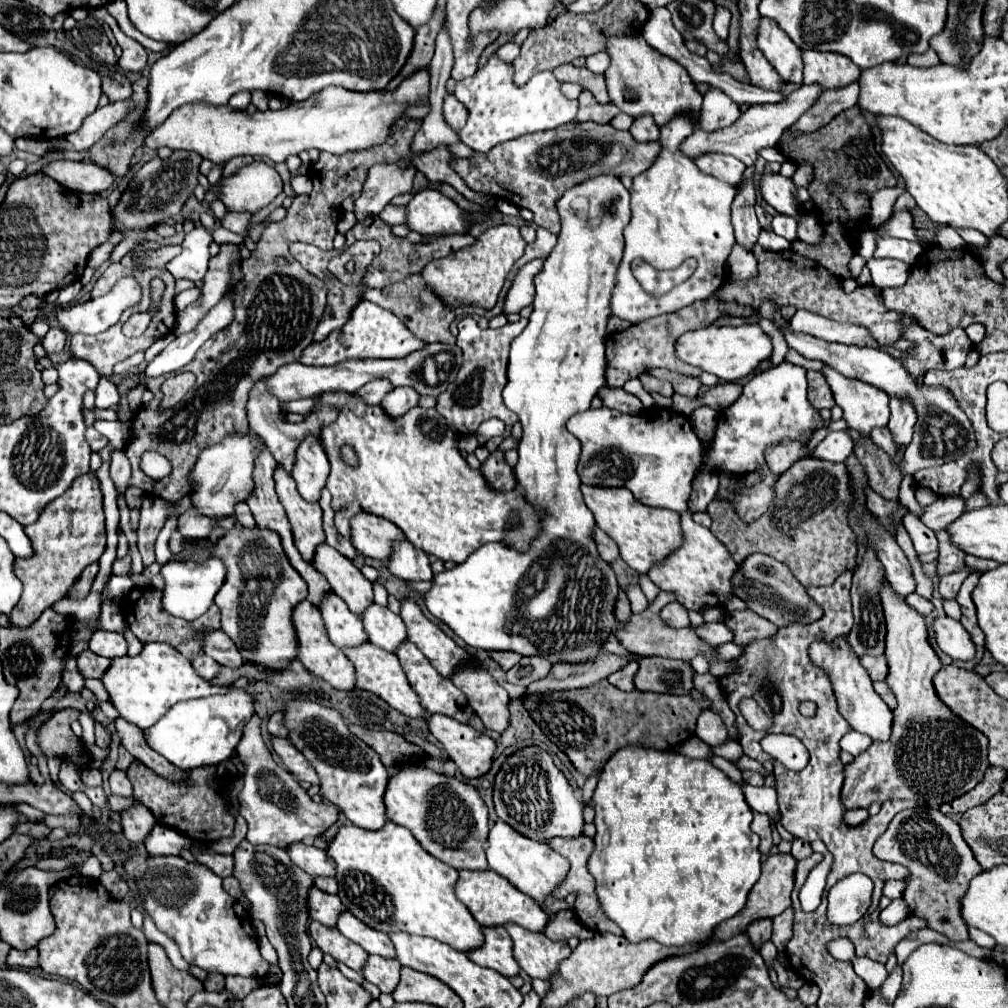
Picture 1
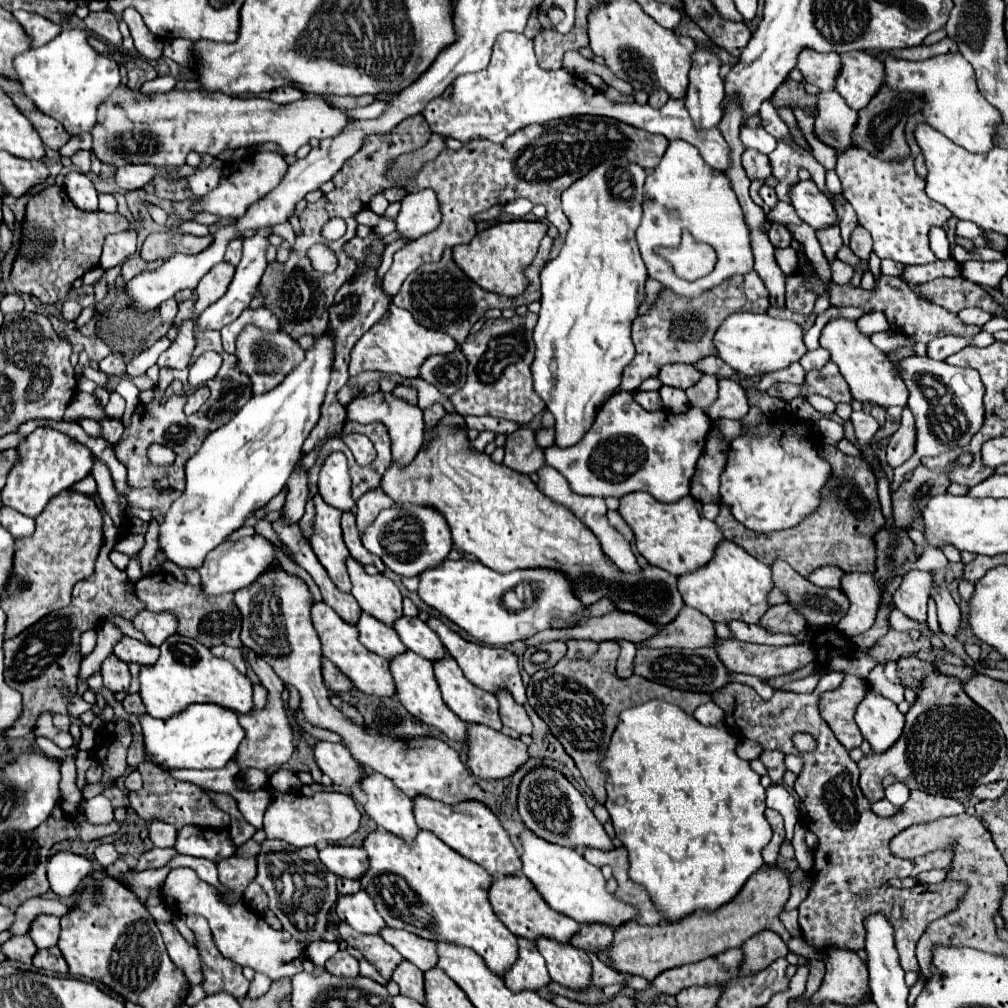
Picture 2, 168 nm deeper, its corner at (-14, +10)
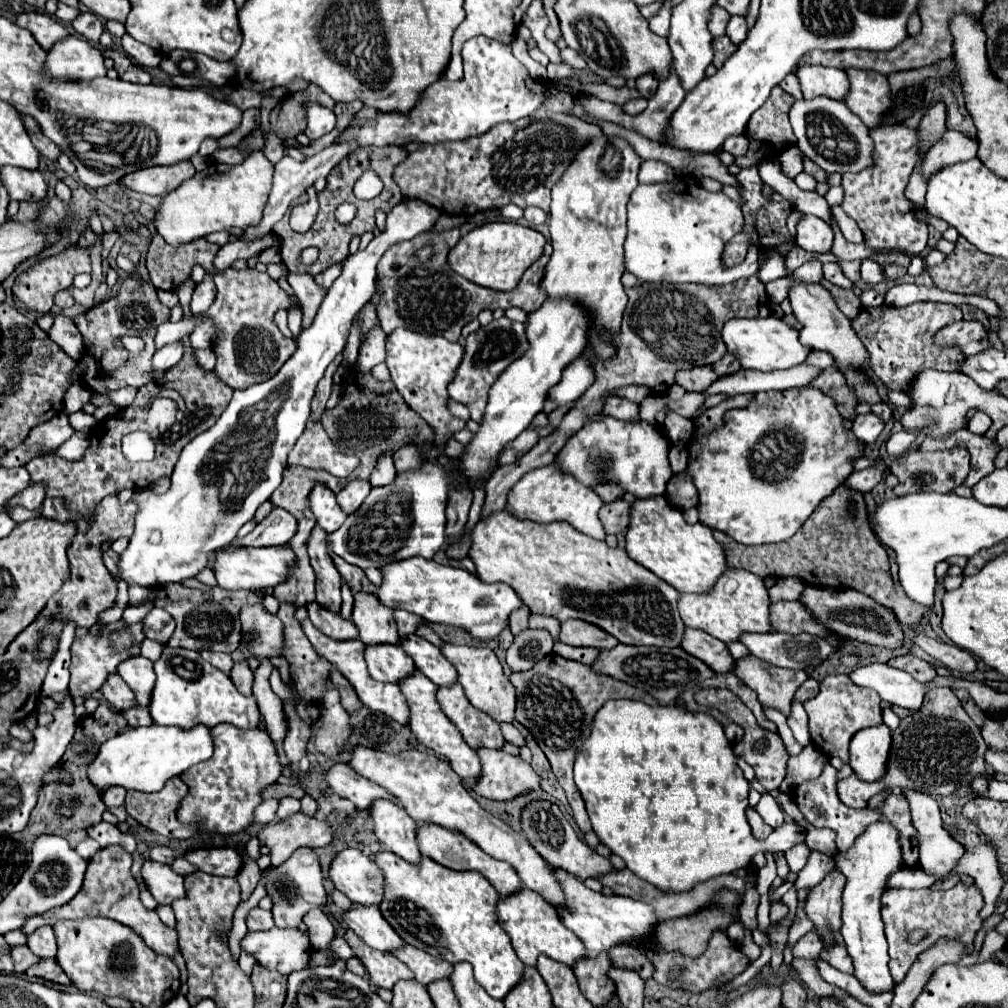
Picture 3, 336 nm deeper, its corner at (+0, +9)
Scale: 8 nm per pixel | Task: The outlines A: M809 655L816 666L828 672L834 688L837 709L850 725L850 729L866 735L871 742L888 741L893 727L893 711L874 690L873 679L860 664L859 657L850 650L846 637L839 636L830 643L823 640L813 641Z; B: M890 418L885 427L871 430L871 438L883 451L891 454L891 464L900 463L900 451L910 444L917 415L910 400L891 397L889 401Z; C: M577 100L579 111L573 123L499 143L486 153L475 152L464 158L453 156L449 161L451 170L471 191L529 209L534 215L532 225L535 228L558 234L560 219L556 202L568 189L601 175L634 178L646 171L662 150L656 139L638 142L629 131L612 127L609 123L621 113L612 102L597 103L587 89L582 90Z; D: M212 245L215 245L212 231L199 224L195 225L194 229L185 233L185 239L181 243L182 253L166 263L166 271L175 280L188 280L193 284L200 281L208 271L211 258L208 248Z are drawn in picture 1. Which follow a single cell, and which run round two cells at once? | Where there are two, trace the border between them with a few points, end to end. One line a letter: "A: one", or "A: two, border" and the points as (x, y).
A: one
B: two, border (886, 426), (886, 430), (891, 435), (894, 444), (893, 454)
C: two, border (575, 120), (592, 121), (608, 124)
D: one

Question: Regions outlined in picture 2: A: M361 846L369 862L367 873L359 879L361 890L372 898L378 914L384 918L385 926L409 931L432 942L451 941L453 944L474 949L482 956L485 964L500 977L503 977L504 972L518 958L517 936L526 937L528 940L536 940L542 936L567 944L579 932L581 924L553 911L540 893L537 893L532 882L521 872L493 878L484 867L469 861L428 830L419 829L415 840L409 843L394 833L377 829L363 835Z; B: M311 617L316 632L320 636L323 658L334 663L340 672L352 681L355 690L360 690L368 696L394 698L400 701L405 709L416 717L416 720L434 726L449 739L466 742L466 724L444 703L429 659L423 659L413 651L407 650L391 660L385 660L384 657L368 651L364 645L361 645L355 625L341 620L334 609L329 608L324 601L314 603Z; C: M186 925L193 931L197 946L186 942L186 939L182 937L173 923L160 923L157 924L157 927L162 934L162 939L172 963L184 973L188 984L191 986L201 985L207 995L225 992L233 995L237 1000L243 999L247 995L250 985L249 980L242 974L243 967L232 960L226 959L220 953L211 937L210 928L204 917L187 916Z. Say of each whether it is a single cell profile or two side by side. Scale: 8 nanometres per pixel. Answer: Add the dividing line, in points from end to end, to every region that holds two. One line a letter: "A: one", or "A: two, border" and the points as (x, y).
A: two, border (493, 878), (487, 889), (489, 905), (495, 916), (516, 936)
B: two, border (389, 660), (388, 668), (394, 687), (393, 697)
C: two, border (197, 946), (202, 965), (201, 985)

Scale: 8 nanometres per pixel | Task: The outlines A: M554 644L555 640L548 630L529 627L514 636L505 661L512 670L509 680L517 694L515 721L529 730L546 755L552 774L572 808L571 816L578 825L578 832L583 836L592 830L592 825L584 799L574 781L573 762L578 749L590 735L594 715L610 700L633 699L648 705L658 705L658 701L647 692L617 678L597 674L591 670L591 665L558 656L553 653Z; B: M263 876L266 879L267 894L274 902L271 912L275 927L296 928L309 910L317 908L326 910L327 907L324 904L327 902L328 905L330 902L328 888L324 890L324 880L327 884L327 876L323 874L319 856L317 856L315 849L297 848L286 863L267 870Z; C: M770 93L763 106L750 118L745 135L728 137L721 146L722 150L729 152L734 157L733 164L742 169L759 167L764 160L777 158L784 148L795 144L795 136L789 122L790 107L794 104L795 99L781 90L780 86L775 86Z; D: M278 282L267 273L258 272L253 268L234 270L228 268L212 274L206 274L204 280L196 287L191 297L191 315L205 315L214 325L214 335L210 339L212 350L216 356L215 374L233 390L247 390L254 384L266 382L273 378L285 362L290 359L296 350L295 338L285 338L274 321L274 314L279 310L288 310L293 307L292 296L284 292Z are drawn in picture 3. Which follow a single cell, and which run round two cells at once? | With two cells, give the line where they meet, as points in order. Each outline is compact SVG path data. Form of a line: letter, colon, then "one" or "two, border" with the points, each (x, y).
A: two, border (552, 653), (548, 653), (528, 669), (512, 671)
B: one
C: two, border (745, 135), (748, 141), (747, 149), (740, 156), (734, 157)
D: two, border (213, 275), (212, 281), (215, 297), (205, 310), (205, 313)

